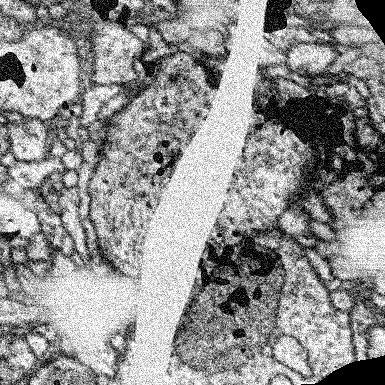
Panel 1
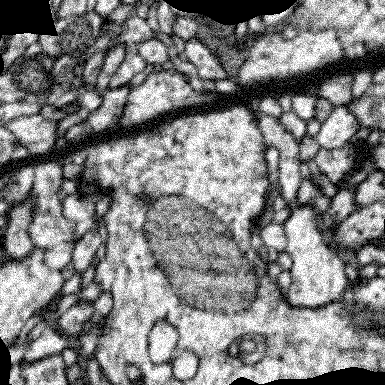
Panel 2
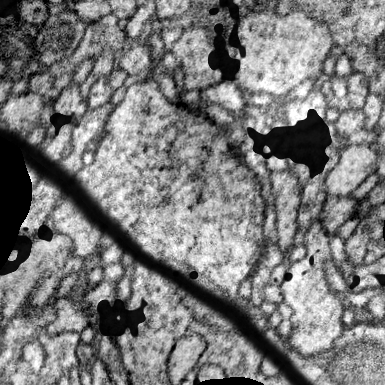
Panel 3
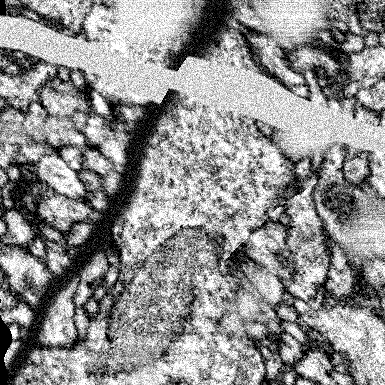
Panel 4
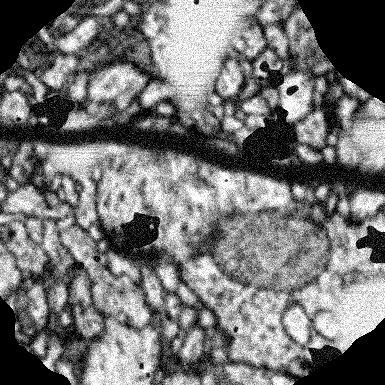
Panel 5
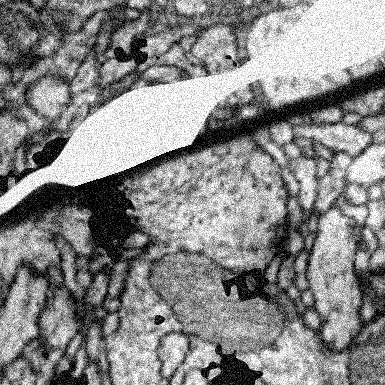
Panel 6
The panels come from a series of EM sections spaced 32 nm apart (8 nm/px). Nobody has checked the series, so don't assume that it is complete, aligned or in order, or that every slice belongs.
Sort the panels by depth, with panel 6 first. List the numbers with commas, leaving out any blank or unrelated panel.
6, 1, 3, 5, 2, 4

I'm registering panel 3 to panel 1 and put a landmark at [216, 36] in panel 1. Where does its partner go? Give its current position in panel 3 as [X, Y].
[96, 88]

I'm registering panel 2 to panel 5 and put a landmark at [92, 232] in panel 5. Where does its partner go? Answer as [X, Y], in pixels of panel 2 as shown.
[69, 172]

